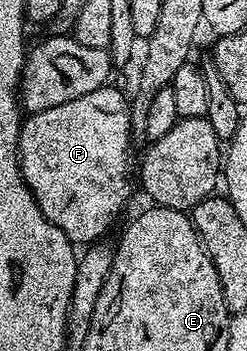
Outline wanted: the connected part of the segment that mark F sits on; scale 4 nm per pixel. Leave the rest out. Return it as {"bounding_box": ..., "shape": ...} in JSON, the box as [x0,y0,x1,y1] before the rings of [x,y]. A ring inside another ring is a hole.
{"bounding_box":[19,84,133,247],"shape":[[[114,84],[102,85],[97,91],[89,91],[89,95],[81,95],[81,99],[69,99],[69,103],[61,103],[61,107],[49,107],[40,113],[32,113],[19,126],[19,169],[23,173],[25,183],[45,219],[53,223],[53,227],[61,227],[65,235],[71,240],[71,244],[76,247],[86,247],[94,241],[100,240],[104,236],[103,232],[114,223],[119,217],[119,212],[123,209],[123,204],[131,197],[131,177],[133,181],[133,165],[131,169],[131,106],[128,98],[123,98],[123,93],[119,89],[114,89]]]}

